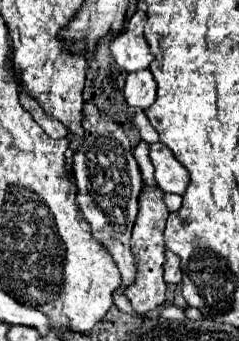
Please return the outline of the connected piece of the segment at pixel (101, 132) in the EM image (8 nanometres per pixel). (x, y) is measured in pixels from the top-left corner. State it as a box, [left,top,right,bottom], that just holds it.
[73,110,147,319]

